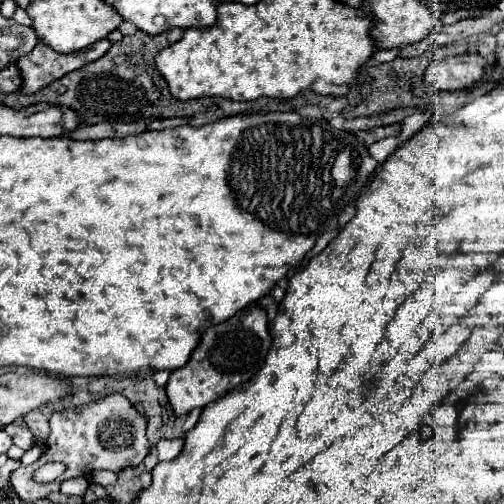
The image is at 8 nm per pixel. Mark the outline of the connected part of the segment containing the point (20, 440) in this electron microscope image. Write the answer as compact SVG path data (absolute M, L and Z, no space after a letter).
M12 423L12 425L6 425L4 431L12 437L14 445L22 447L22 449L30 449L32 443L34 443L34 435L30 433L30 429L22 423Z

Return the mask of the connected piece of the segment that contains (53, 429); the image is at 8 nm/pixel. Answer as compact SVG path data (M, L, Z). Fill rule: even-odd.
M112 393L98 399L96 403L82 405L80 409L62 409L54 411L50 417L50 435L46 439L46 451L40 459L28 467L20 467L10 475L10 483L24 501L44 499L52 491L60 491L60 483L72 477L88 475L96 469L122 471L144 461L150 453L150 441L146 437L146 417L140 415L126 397ZM49 462L60 462L66 465L66 471L54 483L38 483L32 479L34 471Z

